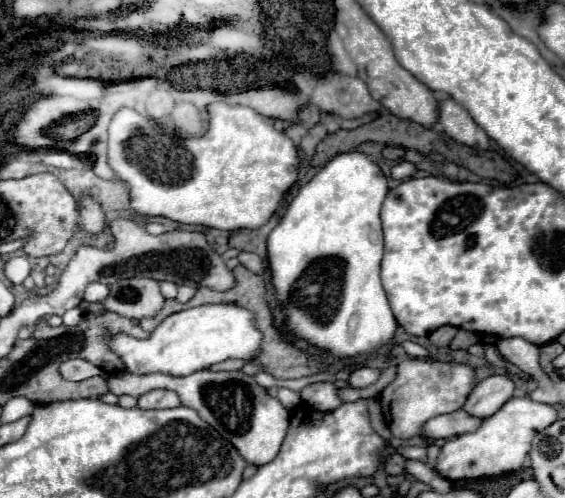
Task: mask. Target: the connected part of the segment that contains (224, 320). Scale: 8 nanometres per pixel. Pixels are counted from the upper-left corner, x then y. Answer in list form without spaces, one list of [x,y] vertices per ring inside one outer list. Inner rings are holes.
[[[206,304],[168,316],[146,340],[116,334],[110,338],[110,348],[124,360],[126,370],[132,374],[164,372],[186,376],[226,358],[250,360],[260,352],[260,340],[262,334],[254,328],[254,316],[250,310],[236,304]]]

